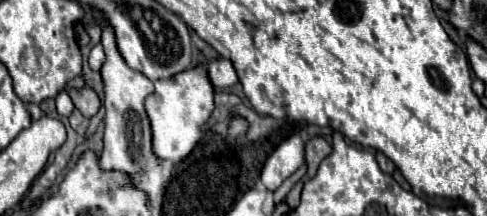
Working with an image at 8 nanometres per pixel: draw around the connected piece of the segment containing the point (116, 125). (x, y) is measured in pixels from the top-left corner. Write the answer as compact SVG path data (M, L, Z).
M102 21L100 43L106 51L106 63L100 69L104 83L104 107L106 107L106 131L104 131L104 149L100 157L100 167L118 169L126 171L128 175L134 175L134 183L138 183L138 187L142 187L152 199L156 199L164 181L164 171L162 163L158 163L158 159L150 155L150 123L144 111L144 101L154 91L152 81L140 71L134 71L126 65L126 61L118 51L114 29L106 21Z

